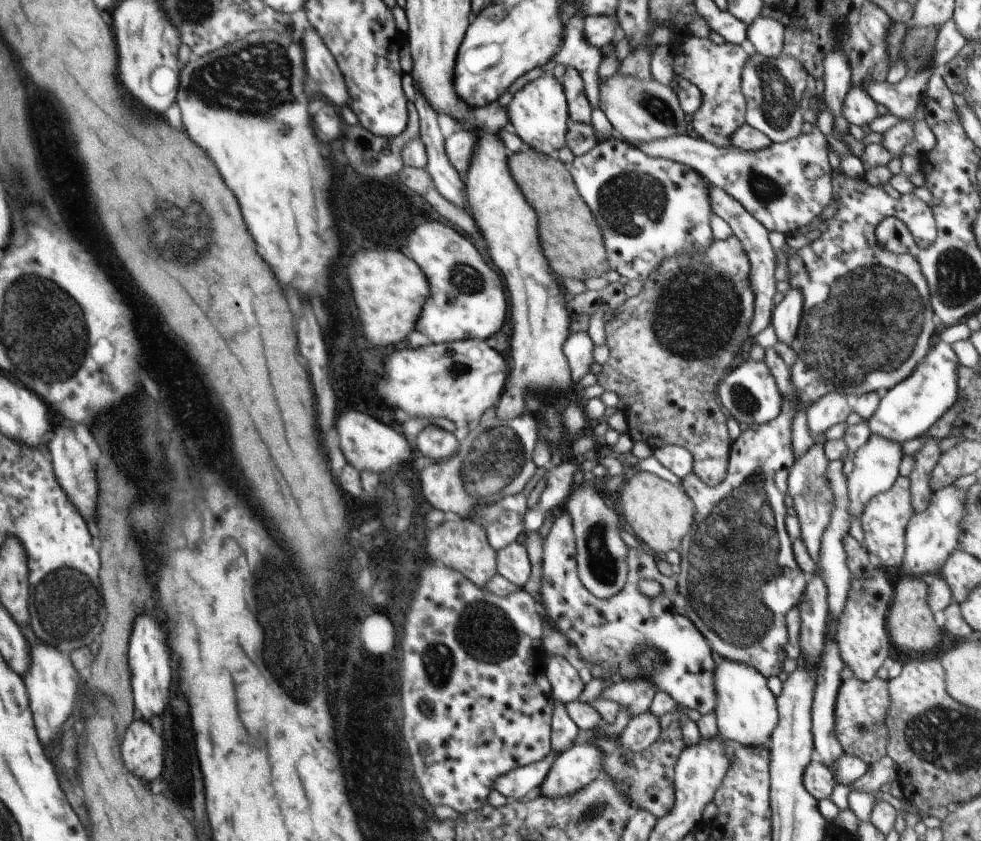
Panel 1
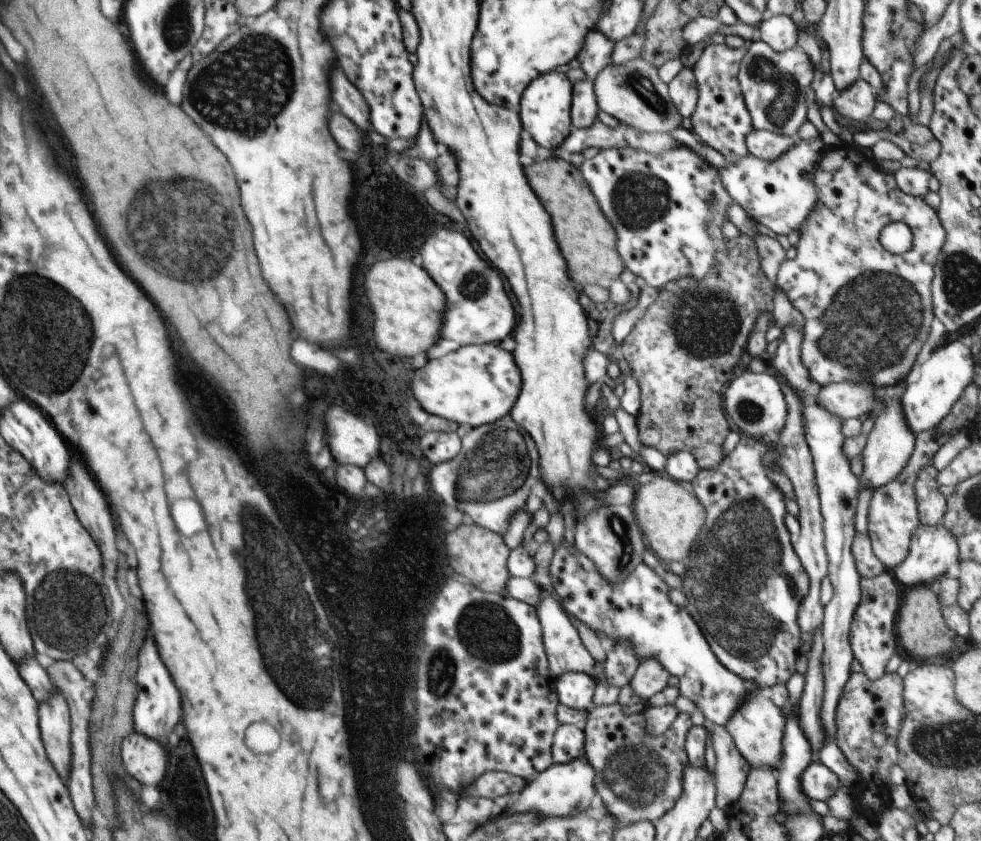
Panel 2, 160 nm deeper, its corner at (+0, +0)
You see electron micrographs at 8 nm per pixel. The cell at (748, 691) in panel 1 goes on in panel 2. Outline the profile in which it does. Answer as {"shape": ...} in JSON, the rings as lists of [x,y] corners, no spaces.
{"shape":[[[756,684],[749,686],[747,698],[724,726],[732,735],[740,754],[751,767],[769,766],[772,770],[776,770],[781,765],[783,757],[786,713],[764,696],[762,687]]]}

